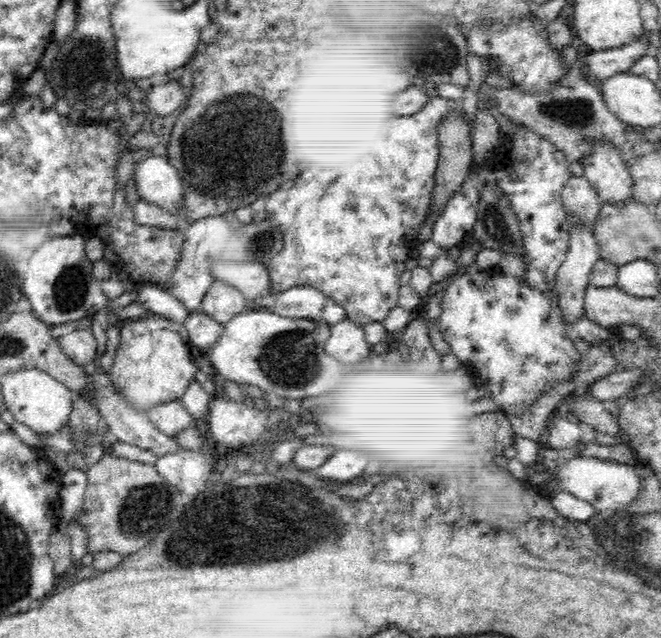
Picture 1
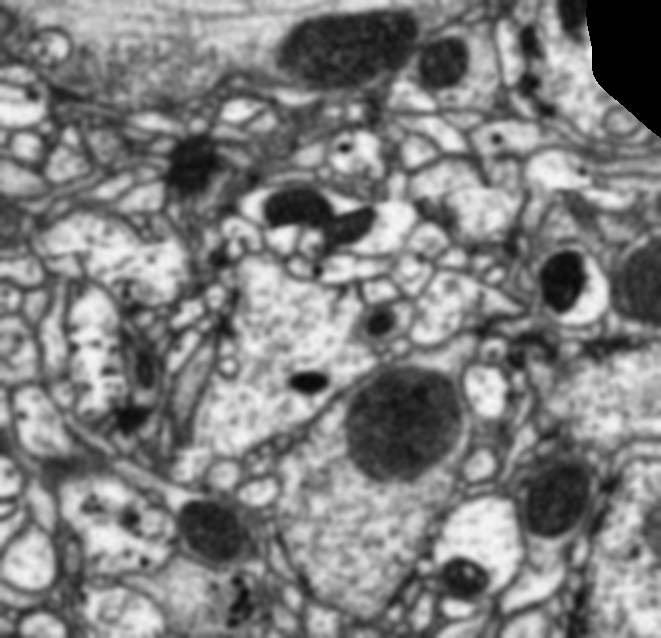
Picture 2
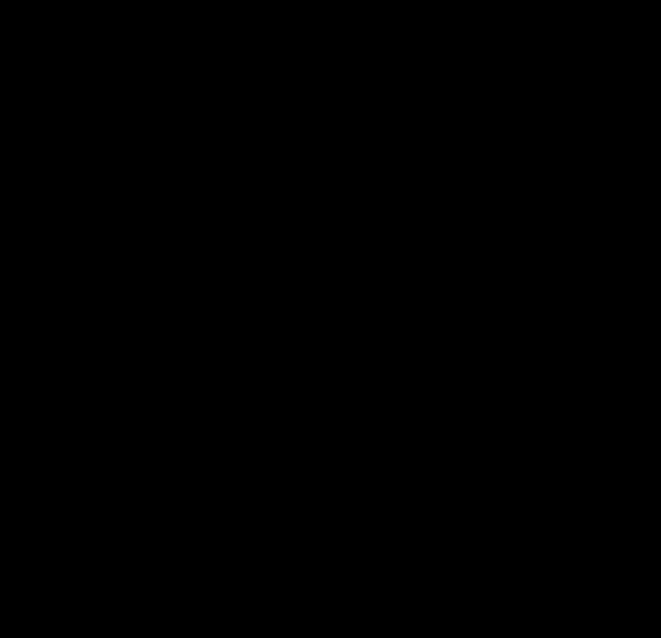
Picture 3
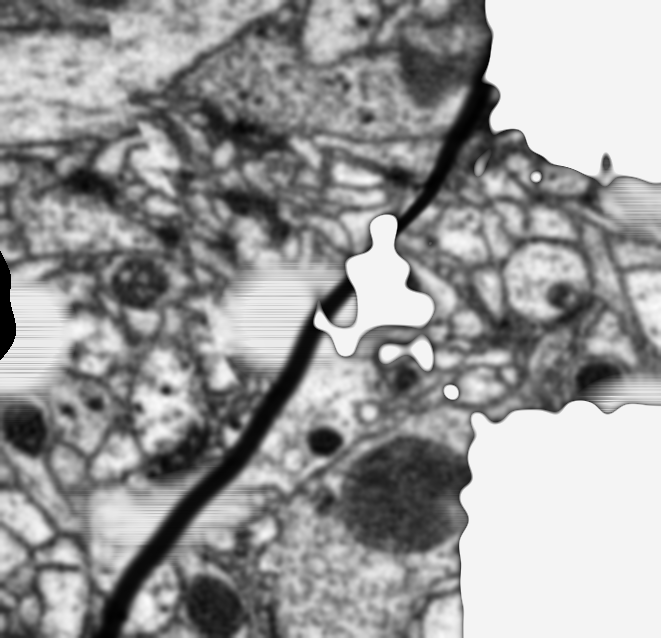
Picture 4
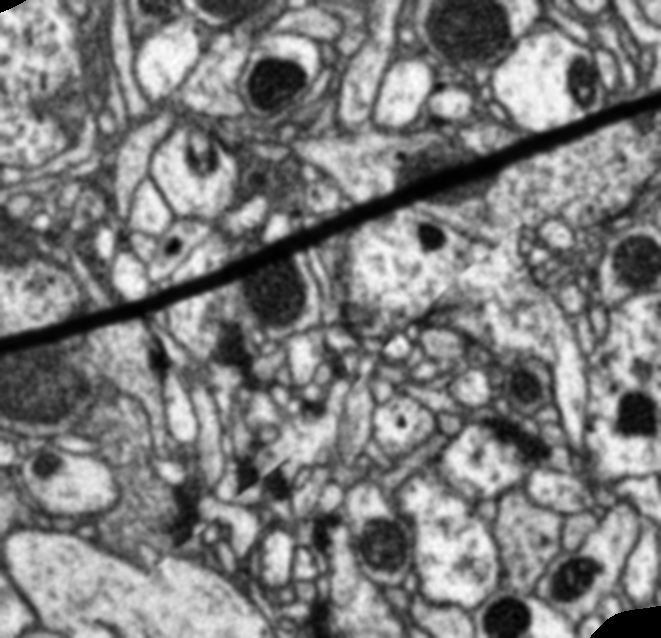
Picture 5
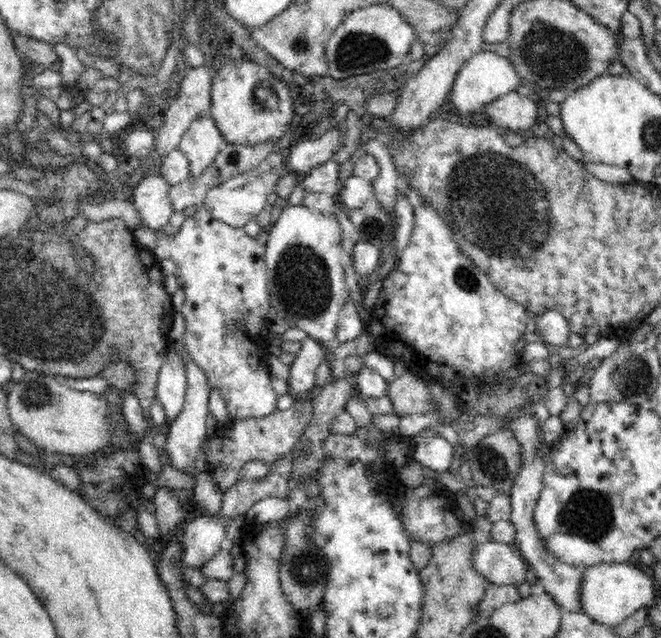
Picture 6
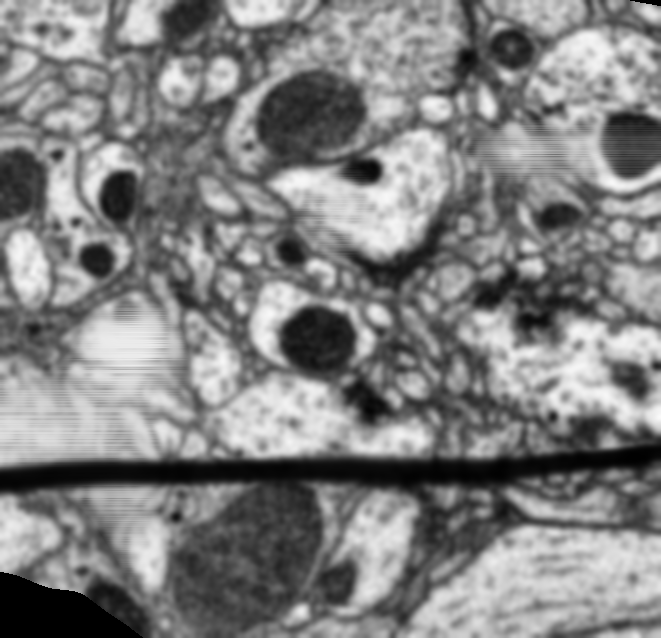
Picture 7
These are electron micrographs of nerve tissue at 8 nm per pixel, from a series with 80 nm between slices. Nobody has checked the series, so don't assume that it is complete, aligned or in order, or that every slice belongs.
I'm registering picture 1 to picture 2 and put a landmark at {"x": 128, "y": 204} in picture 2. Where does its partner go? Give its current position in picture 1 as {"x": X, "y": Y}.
{"x": 462, "y": 376}

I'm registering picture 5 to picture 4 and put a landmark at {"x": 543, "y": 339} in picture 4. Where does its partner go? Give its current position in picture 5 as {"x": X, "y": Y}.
{"x": 250, "y": 159}

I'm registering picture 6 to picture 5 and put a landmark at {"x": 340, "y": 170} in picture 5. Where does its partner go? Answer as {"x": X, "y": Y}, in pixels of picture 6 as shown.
{"x": 395, "y": 147}

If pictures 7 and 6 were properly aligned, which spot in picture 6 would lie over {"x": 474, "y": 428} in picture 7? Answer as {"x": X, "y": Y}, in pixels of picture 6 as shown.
{"x": 282, "y": 453}

